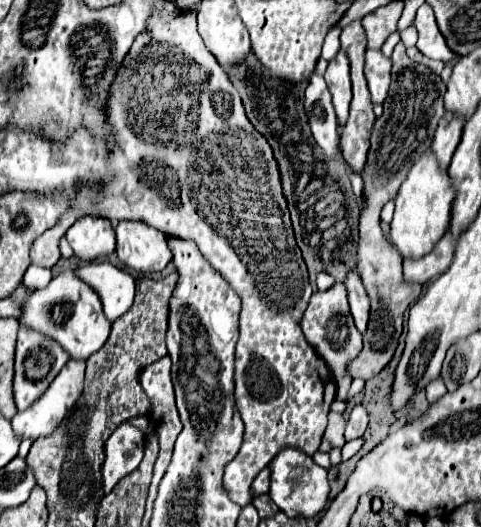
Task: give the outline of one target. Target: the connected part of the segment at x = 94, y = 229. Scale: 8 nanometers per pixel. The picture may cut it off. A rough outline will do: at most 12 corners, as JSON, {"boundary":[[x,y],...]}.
{"boundary":[[83,216],[67,232],[81,260],[115,252],[105,218]]}

